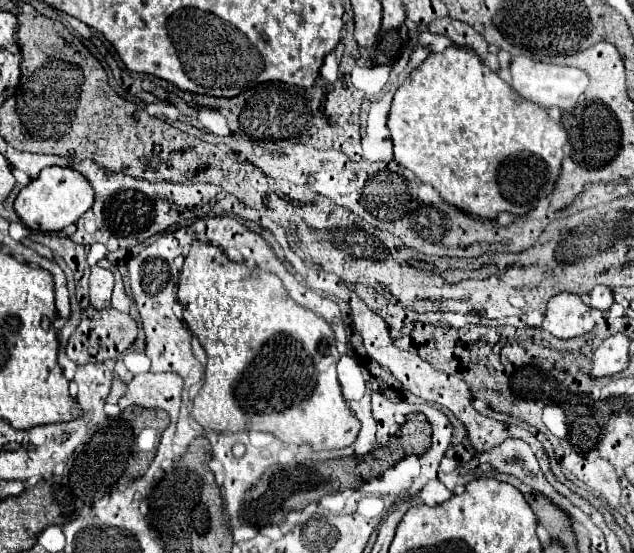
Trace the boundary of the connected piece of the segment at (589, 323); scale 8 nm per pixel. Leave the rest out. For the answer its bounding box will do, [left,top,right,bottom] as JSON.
[541,292,595,340]

